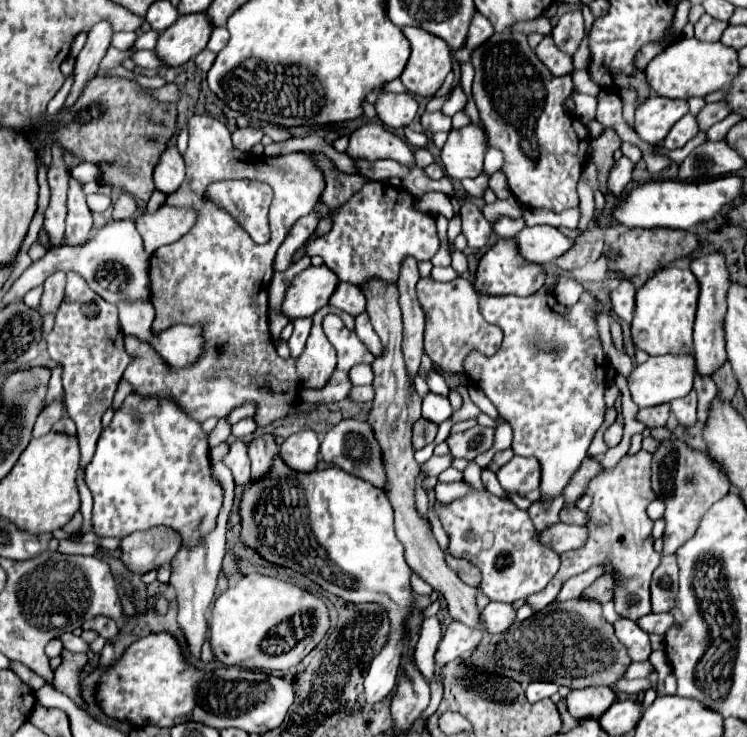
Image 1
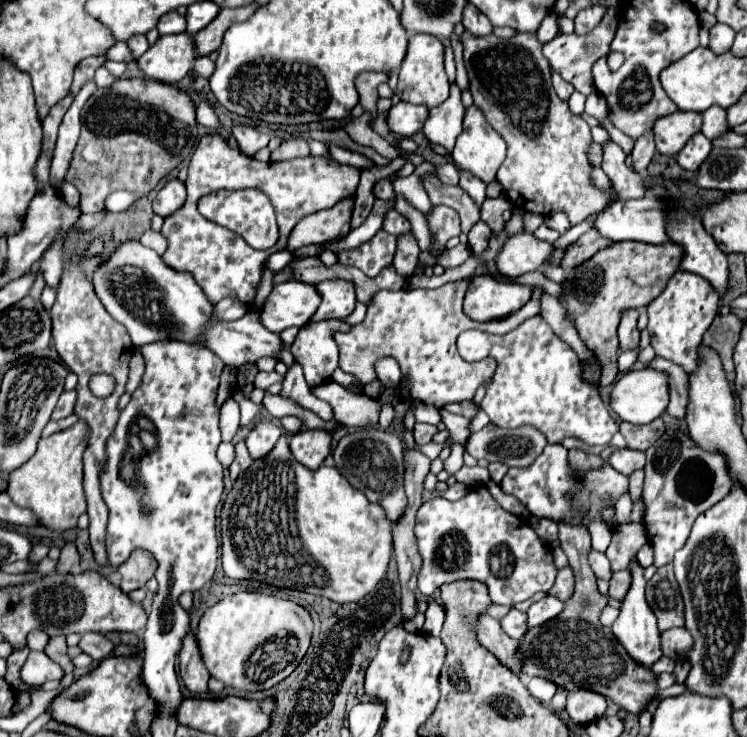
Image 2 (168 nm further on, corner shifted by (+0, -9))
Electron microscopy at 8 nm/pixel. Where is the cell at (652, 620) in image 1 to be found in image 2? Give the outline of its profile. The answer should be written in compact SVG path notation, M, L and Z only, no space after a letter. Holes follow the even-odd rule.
M676 627L676 629L668 629L660 633L660 643L662 643L662 653L666 657L672 659L682 659L684 653L690 649L692 645L692 635L684 629L684 627Z

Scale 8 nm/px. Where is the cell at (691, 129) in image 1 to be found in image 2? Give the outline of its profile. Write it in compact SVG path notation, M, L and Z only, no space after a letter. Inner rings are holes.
M696 133L696 137L692 137L692 141L684 145L684 149L680 149L680 153L676 155L676 161L680 167L688 171L696 171L698 165L704 161L704 157L708 157L710 149L712 149L710 139L706 139L702 133Z

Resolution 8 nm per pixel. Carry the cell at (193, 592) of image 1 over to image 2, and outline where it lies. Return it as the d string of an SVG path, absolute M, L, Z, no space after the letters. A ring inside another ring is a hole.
M188 633L188 637L184 637L184 645L180 647L180 677L184 681L184 685L192 691L192 693L202 693L208 689L208 679L210 673L208 669L202 665L202 657L200 657L200 647L196 641L196 633Z

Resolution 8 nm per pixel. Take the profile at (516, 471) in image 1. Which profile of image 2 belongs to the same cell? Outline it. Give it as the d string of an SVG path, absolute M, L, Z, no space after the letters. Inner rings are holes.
M548 445L544 453L526 469L510 469L504 475L500 487L504 493L518 497L528 507L528 511L536 517L550 517L554 521L584 519L586 523L590 523L592 519L600 517L602 497L604 499L610 497L616 501L628 489L628 477L614 471L606 463L604 469L590 471L588 475L582 477L582 481L576 481L568 467L568 449L564 449L562 445Z

